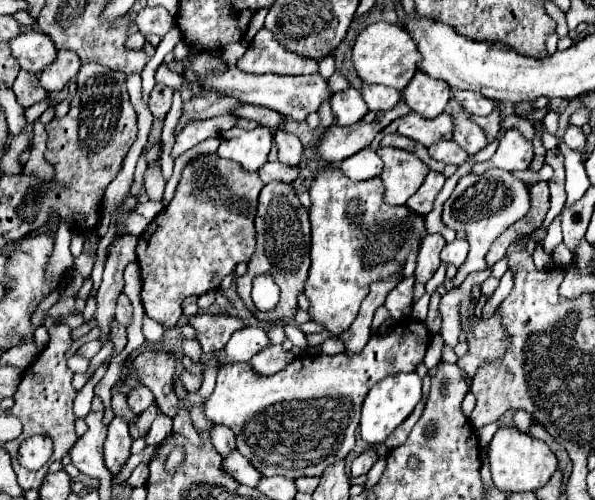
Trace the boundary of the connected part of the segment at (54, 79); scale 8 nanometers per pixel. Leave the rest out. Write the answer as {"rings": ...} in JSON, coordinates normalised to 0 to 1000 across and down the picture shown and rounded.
{"rings":[[[97,102],[97,114],[67,146],[67,170],[77,182],[101,182],[134,138],[134,118],[121,102]]]}

